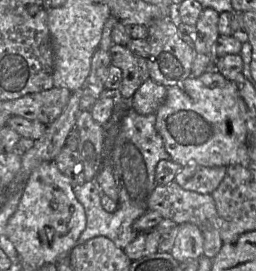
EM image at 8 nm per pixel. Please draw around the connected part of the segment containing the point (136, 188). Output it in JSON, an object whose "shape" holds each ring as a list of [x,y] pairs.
{"shape":[[[129,109],[122,118],[114,151],[111,152],[115,176],[119,178],[118,208],[115,212],[107,212],[103,208],[101,204],[102,191],[94,181],[74,187],[74,193],[84,206],[87,217],[86,228],[81,233],[77,244],[85,243],[97,236],[105,236],[118,247],[124,249],[134,241],[138,233],[133,229],[133,224],[148,211],[148,200],[157,186],[157,164],[161,160],[171,159],[162,137],[156,130],[156,118],[156,113],[141,115],[133,109]]]}

